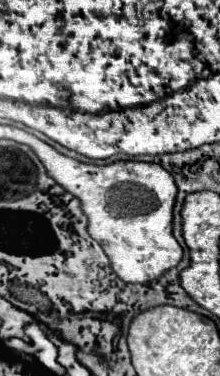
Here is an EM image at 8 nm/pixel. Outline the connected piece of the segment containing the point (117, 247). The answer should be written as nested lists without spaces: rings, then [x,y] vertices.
[[[31,135],[29,147],[45,165],[49,177],[81,201],[81,209],[89,219],[87,231],[99,241],[119,279],[125,283],[149,283],[171,267],[177,267],[183,255],[183,249],[171,233],[177,187],[161,165],[141,161],[115,161],[111,165],[81,163],[61,155],[35,135]]]

